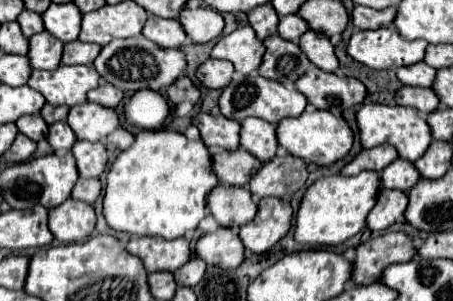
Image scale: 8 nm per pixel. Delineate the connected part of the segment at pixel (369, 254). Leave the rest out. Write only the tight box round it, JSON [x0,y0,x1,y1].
[350,233,416,285]

